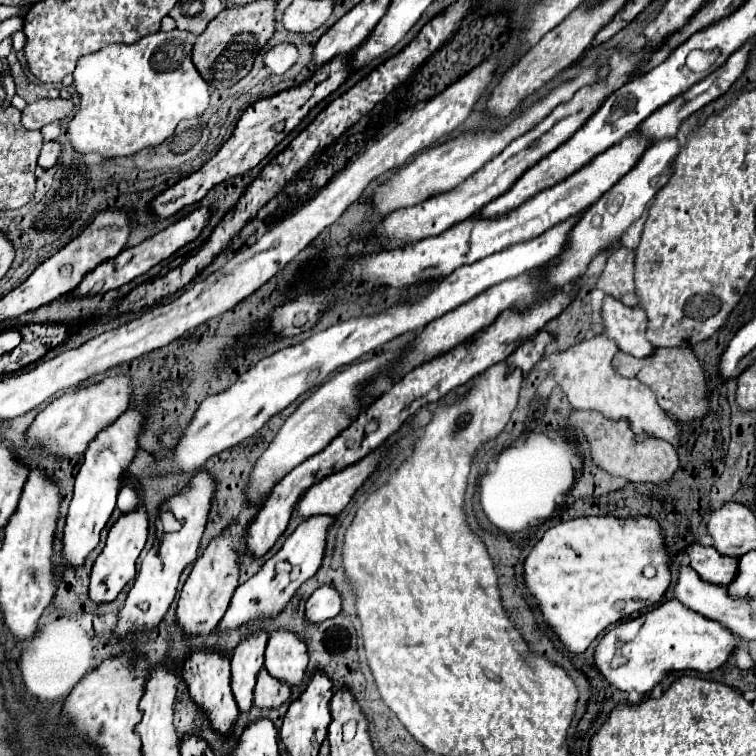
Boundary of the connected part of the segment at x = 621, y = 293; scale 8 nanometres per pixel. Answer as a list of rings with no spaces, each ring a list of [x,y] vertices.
[[[621,247],[615,253],[611,253],[607,267],[603,275],[597,281],[597,287],[615,299],[619,299],[627,307],[637,307],[639,299],[635,295],[635,283],[633,283],[633,257],[631,253]]]

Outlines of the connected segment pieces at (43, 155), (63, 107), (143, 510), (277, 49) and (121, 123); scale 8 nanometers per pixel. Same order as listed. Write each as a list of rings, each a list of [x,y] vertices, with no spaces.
[[[49,141],[49,143],[43,143],[41,147],[41,153],[39,153],[39,159],[37,159],[37,165],[43,167],[43,169],[51,169],[57,161],[61,153],[61,145],[57,141]]]
[[[39,99],[23,109],[21,125],[25,129],[41,129],[43,125],[61,121],[71,113],[73,113],[71,99]]]
[[[135,485],[135,491],[139,493],[139,505],[129,511],[129,513],[123,513],[115,525],[109,529],[109,535],[107,535],[107,545],[105,549],[101,551],[101,555],[97,557],[95,565],[93,565],[93,571],[91,571],[91,585],[89,585],[89,597],[95,601],[95,603],[103,603],[103,601],[113,601],[121,589],[127,585],[127,581],[131,581],[135,577],[135,563],[137,563],[137,557],[139,553],[143,551],[145,547],[145,541],[147,541],[147,533],[149,533],[149,515],[147,515],[147,501],[145,501],[145,495],[143,495],[143,489],[141,485]]]
[[[291,43],[275,45],[265,55],[265,65],[275,75],[283,75],[285,71],[289,71],[295,65],[295,61],[297,61],[297,47]]]
[[[159,31],[139,39],[135,45],[107,45],[93,55],[81,57],[75,77],[75,89],[81,97],[77,113],[67,123],[67,135],[77,153],[99,153],[103,159],[135,155],[145,147],[161,145],[175,133],[175,127],[183,119],[199,117],[209,105],[209,85],[199,77],[193,61],[191,49],[195,35],[175,31]]]

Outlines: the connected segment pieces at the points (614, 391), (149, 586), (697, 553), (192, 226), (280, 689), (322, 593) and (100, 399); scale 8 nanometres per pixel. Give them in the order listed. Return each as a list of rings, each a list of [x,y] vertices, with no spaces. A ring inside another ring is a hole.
[[[597,335],[589,341],[577,343],[575,347],[563,353],[549,355],[549,361],[553,365],[553,373],[559,387],[565,391],[569,403],[575,409],[595,409],[609,419],[627,419],[637,441],[653,437],[653,439],[663,439],[673,447],[677,447],[681,441],[681,431],[677,423],[659,407],[655,393],[645,383],[621,377],[613,369],[611,361],[617,351],[619,347],[615,341],[611,341],[607,335]]]
[[[197,473],[191,483],[183,489],[183,493],[179,495],[189,497],[189,515],[185,515],[185,521],[181,525],[181,531],[177,533],[157,533],[157,541],[153,545],[153,549],[149,549],[147,557],[141,563],[141,571],[135,579],[135,585],[129,591],[127,603],[119,613],[119,625],[115,627],[115,635],[127,637],[135,631],[135,625],[147,625],[147,627],[157,627],[159,621],[163,619],[163,615],[167,613],[175,591],[177,591],[177,583],[179,583],[179,575],[185,569],[187,563],[193,563],[197,559],[197,547],[207,523],[207,513],[211,507],[211,497],[213,497],[213,485],[215,479],[211,477],[211,473]]]
[[[693,543],[687,547],[687,555],[691,559],[691,567],[699,573],[699,577],[703,577],[709,583],[729,585],[737,575],[739,561],[717,553],[717,549],[713,547]]]
[[[197,207],[197,209],[193,209],[189,215],[185,215],[185,217],[179,219],[177,223],[169,225],[167,229],[159,231],[157,235],[145,239],[141,245],[131,247],[131,249],[125,249],[123,253],[119,253],[119,257],[115,257],[115,259],[111,259],[111,261],[105,261],[105,263],[99,265],[95,271],[87,273],[87,277],[81,281],[79,289],[75,289],[73,293],[79,293],[79,295],[107,293],[107,291],[111,291],[111,289],[117,289],[117,287],[121,287],[121,285],[133,281],[135,277],[147,273],[151,267],[155,267],[155,265],[159,265],[161,261],[169,259],[173,253],[177,253],[177,251],[179,251],[181,247],[185,247],[187,243],[195,241],[195,239],[203,233],[203,229],[205,229],[205,225],[209,223],[209,219],[211,219],[211,209],[209,209],[209,207]]]
[[[265,667],[259,671],[257,685],[255,685],[255,693],[253,693],[253,703],[259,709],[279,707],[279,705],[283,705],[289,699],[289,695],[291,695],[289,683],[271,677]]]
[[[321,585],[307,601],[305,619],[309,623],[321,623],[325,619],[331,619],[339,615],[341,611],[341,593],[333,585]]]
[[[111,375],[97,385],[83,387],[73,393],[65,393],[37,415],[27,435],[39,439],[45,445],[45,449],[53,451],[57,457],[71,459],[79,453],[85,453],[87,445],[95,439],[95,435],[101,429],[105,429],[107,423],[115,421],[115,417],[119,417],[119,413],[123,413],[129,407],[133,391],[135,385],[127,375]]]

